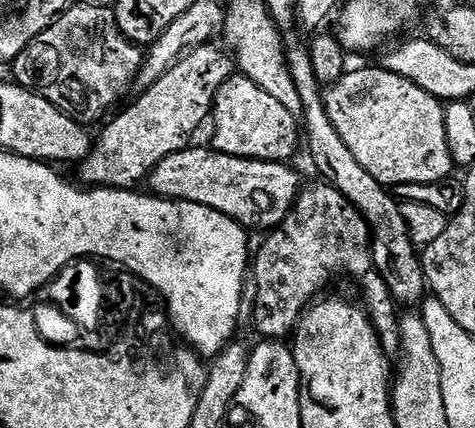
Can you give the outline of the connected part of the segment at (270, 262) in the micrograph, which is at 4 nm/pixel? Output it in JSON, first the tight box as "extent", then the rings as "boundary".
{"extent":[251,183,401,353],"boundary":[[[316,183],[309,189],[306,187],[298,195],[288,218],[266,235],[269,237],[252,257],[251,284],[252,287],[253,284],[257,287],[257,297],[253,300],[253,324],[257,327],[258,337],[279,341],[292,337],[306,308],[324,293],[321,291],[332,282],[333,276],[350,276],[353,280],[361,280],[361,288],[365,291],[363,307],[369,313],[373,328],[381,338],[382,348],[386,353],[396,353],[401,341],[399,305],[393,299],[391,290],[387,290],[387,284],[383,282],[379,270],[373,266],[373,249],[367,222],[361,211],[346,196],[339,194],[339,190],[335,190],[331,184]]]}

